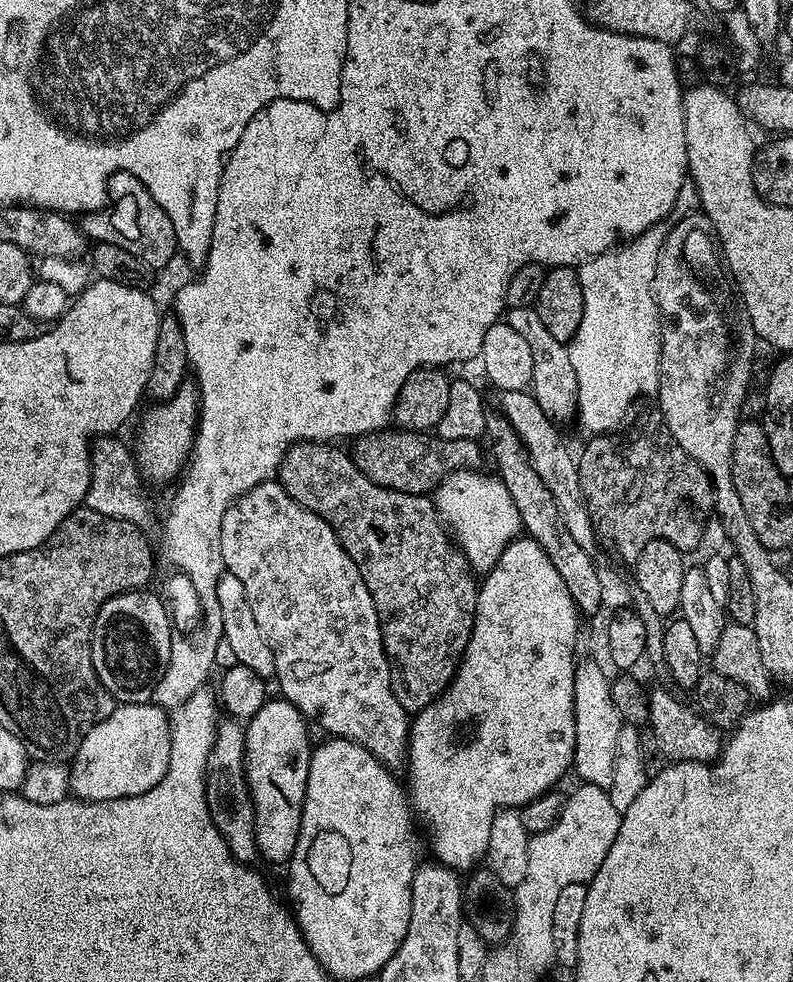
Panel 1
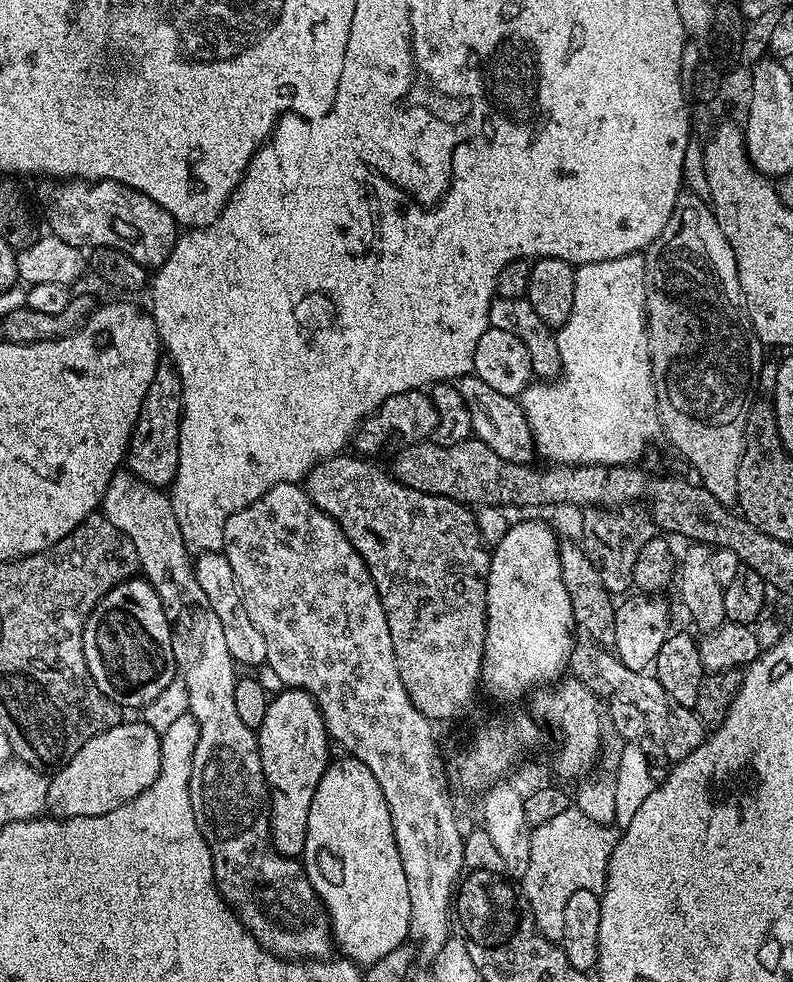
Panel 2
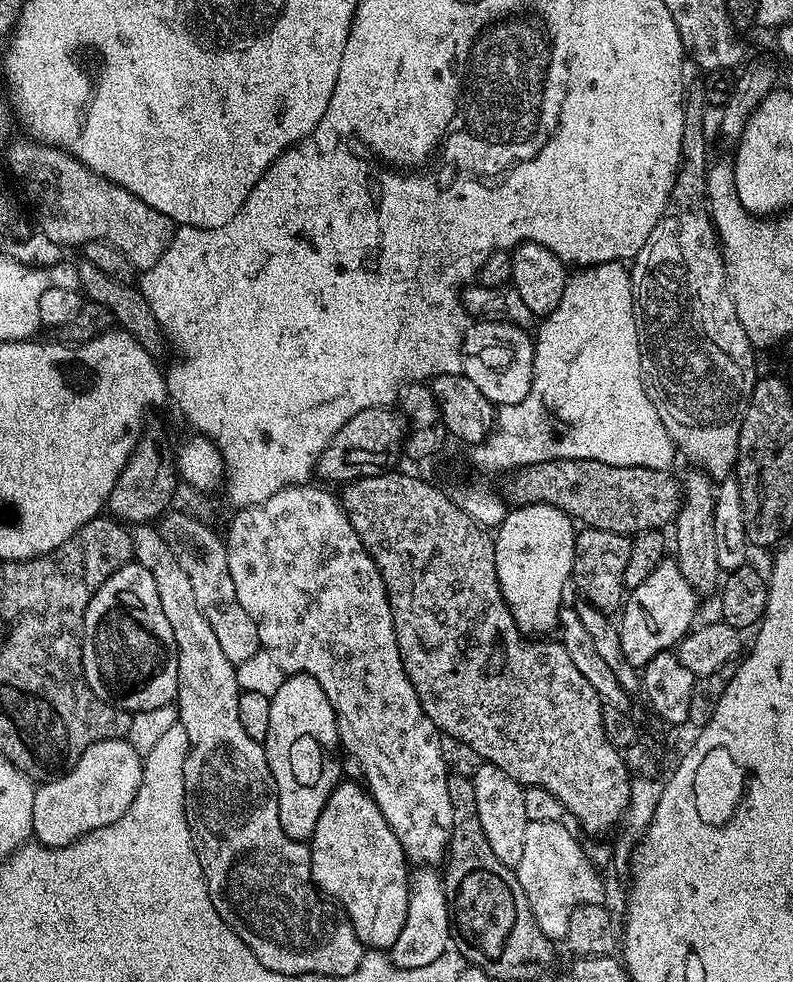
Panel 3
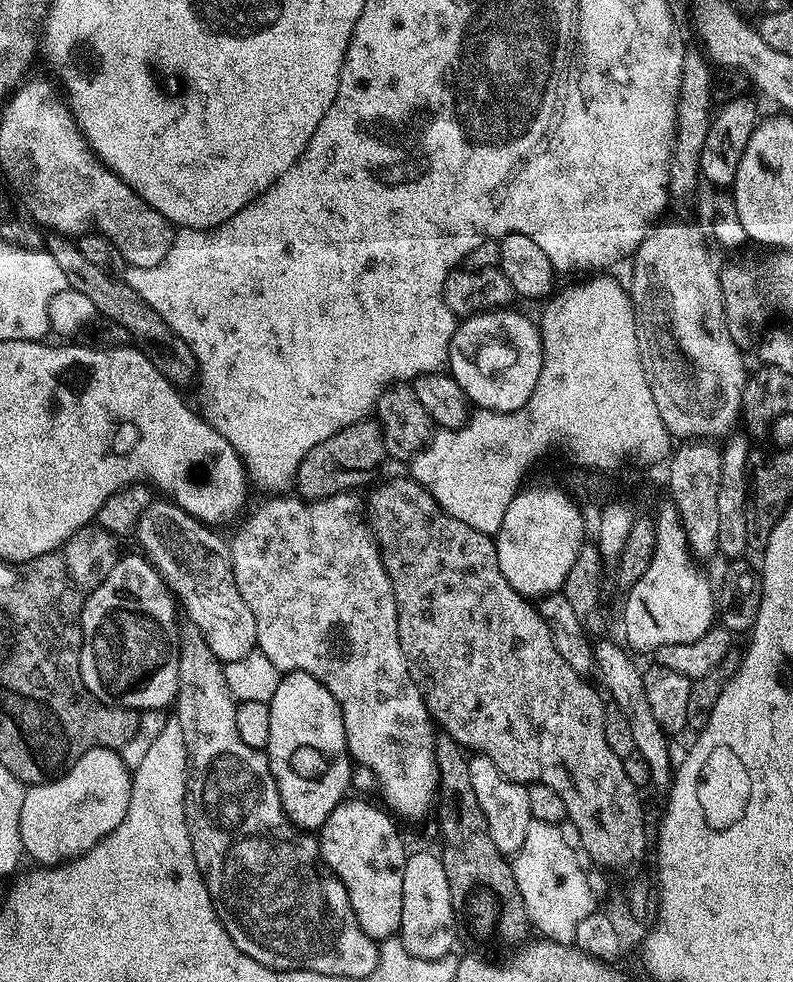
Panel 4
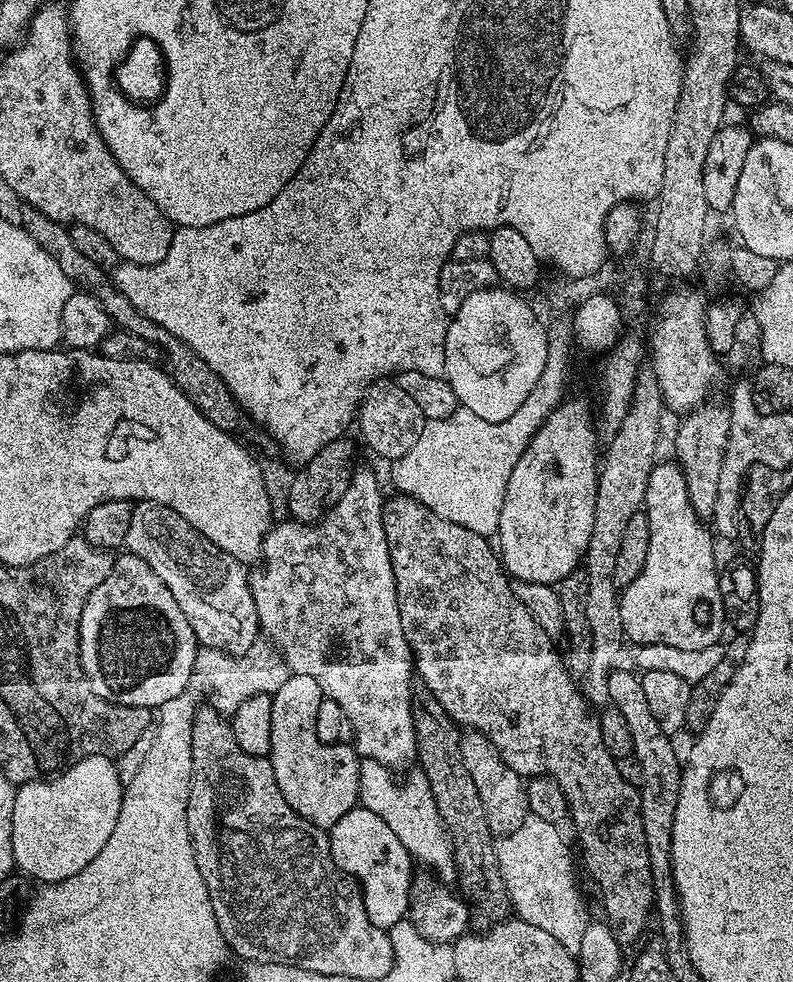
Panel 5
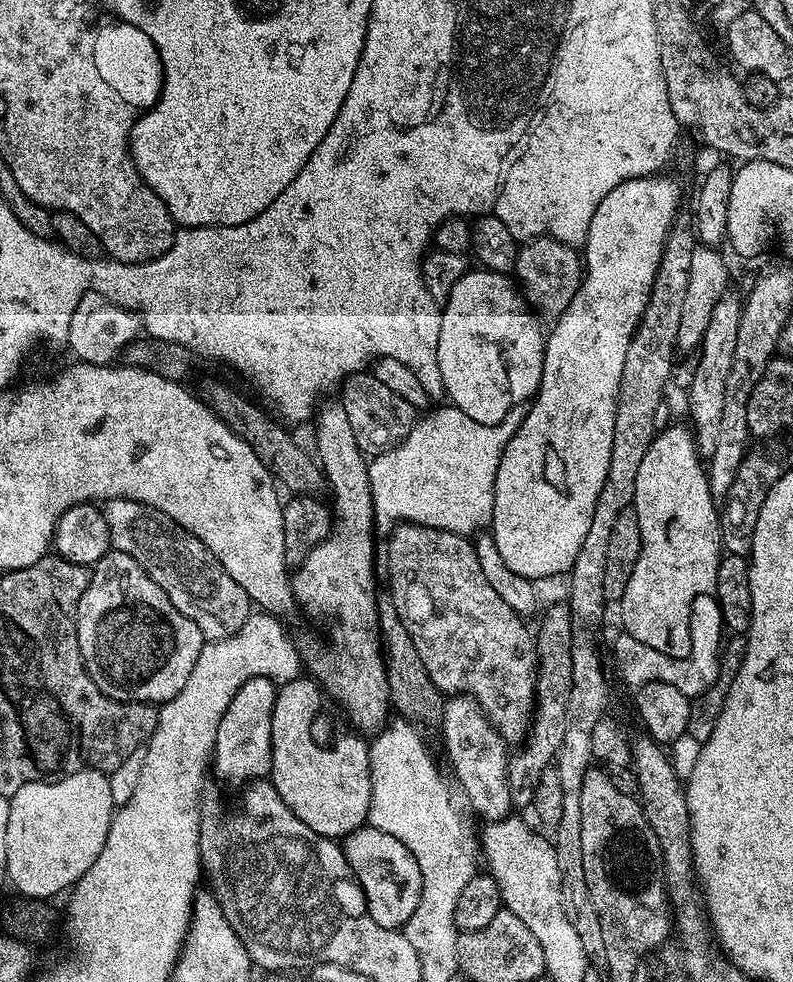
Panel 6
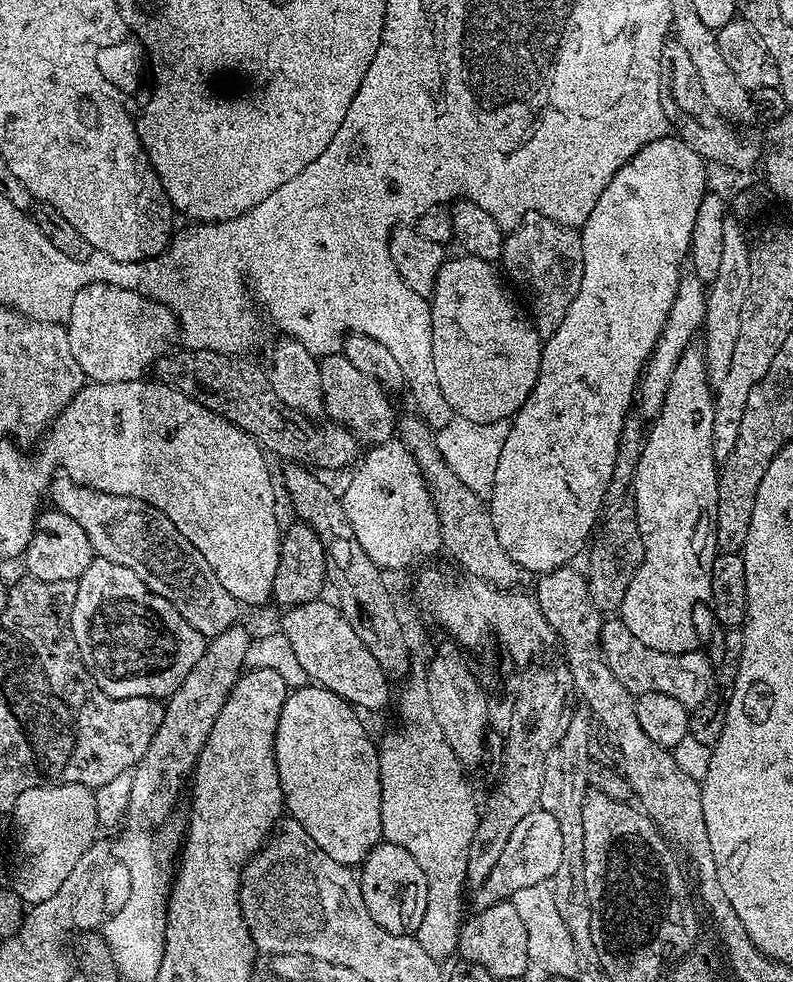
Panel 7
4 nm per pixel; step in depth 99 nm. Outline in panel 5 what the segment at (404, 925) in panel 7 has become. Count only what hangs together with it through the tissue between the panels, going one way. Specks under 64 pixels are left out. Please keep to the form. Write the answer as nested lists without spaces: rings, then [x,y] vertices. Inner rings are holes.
[[[357,806],[342,814],[328,832],[328,841],[332,863],[341,873],[352,875],[360,883],[358,892],[364,898],[364,909],[374,926],[387,930],[409,915],[414,861],[406,846],[398,842],[394,830],[390,830],[374,810]]]

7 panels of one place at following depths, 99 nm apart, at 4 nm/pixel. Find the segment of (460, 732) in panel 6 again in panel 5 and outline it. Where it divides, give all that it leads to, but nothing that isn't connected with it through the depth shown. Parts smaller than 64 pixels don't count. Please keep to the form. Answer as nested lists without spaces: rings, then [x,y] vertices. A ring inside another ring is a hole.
[[[465,731],[460,737],[462,758],[470,778],[474,778],[474,787],[478,789],[478,798],[482,798],[482,810],[486,810],[486,826],[490,826],[493,837],[509,836],[530,815],[528,799],[524,789],[525,781],[498,754],[498,750],[480,732]]]

